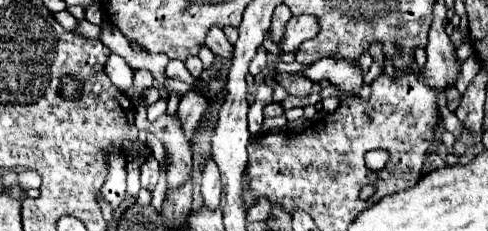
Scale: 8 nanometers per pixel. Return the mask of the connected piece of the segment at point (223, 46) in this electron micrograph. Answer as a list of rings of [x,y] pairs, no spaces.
[[[210,28],[208,36],[206,36],[206,46],[208,46],[216,56],[222,56],[222,58],[226,58],[226,60],[232,60],[234,46],[228,42],[226,34],[224,34],[220,28]]]

